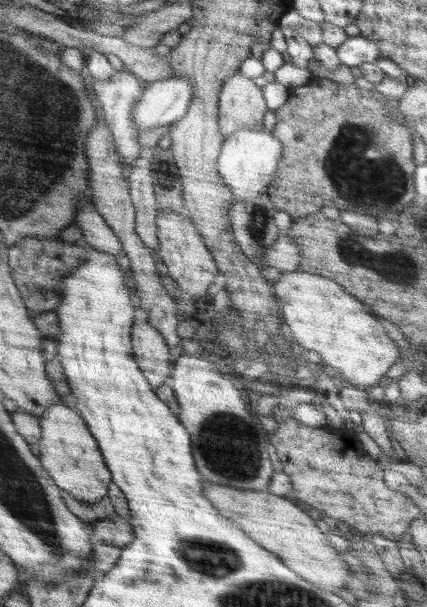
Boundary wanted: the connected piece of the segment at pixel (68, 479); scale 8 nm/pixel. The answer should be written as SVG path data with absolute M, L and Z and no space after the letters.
M55 403L46 408L46 413L39 421L42 429L38 442L39 460L53 479L53 483L81 502L92 503L106 496L112 483L110 470L107 468L96 438L90 433L76 409L66 404Z

